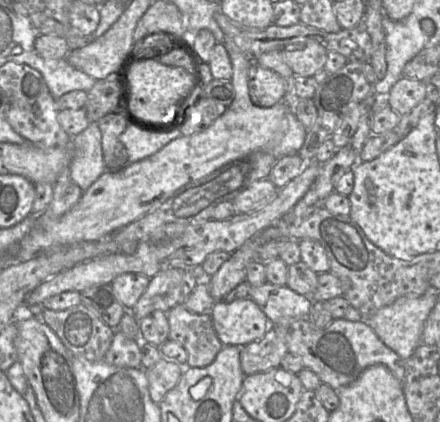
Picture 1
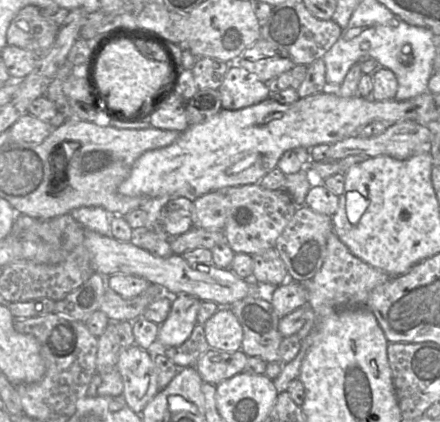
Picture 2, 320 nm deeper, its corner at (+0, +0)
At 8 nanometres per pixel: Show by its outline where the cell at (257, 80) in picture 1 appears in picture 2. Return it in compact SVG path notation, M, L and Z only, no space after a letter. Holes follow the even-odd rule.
M230 64L218 90L221 94L222 108L228 110L256 105L270 95L265 82L237 64Z

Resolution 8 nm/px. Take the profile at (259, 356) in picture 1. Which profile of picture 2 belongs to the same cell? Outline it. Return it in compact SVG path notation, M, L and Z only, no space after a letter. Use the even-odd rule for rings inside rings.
M208 349L194 363L202 381L218 385L243 372L248 356L240 349L235 352Z

